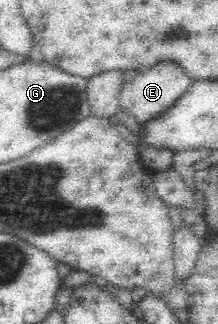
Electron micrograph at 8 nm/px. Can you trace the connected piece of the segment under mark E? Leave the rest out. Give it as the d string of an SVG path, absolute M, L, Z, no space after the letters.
M163 62L146 72L138 73L133 80L124 82L119 94L120 111L133 115L137 123L147 125L155 117L167 111L191 87L192 80L175 64Z

